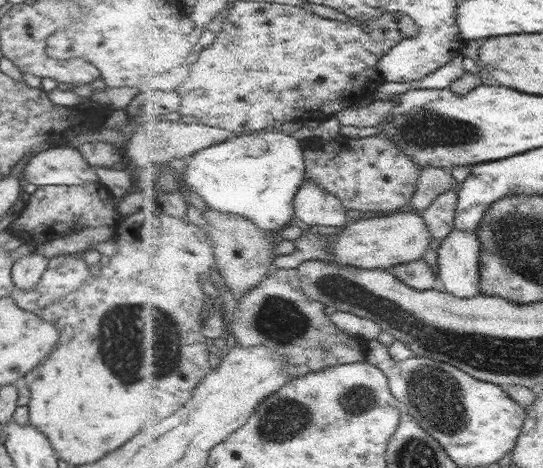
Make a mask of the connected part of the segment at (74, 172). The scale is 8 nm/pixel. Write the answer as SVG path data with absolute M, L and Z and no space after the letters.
M60 146L49 147L28 159L20 175L24 183L73 186L99 182L95 168L87 164L78 149Z

